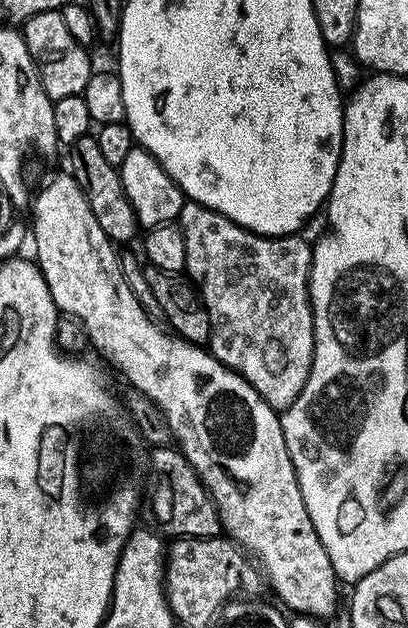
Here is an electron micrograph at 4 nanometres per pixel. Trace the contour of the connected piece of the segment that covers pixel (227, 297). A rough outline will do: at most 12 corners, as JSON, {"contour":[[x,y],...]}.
{"contour":[[177,218],[209,352],[269,407],[313,363],[312,242]]}

